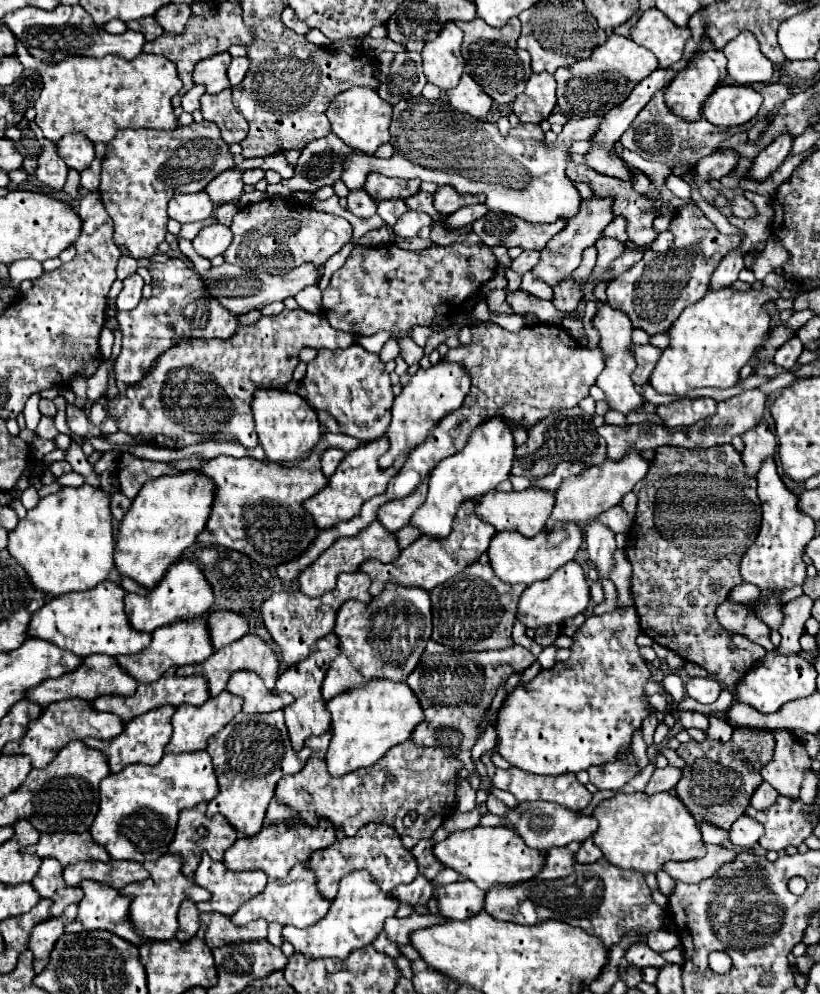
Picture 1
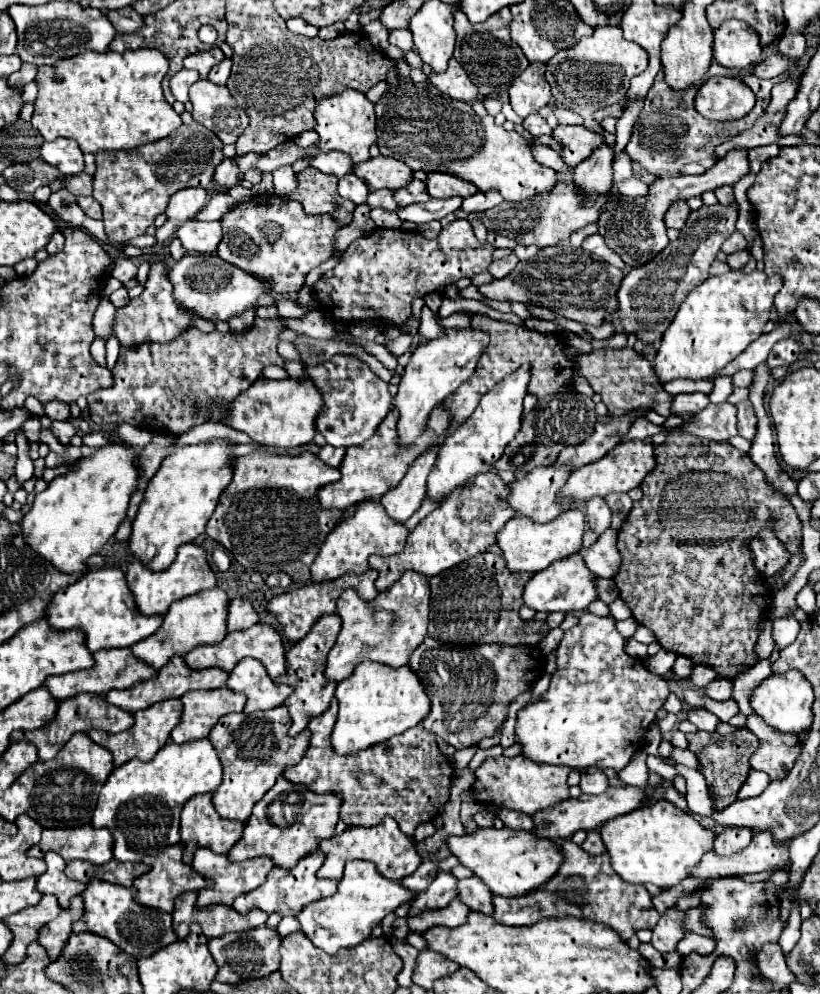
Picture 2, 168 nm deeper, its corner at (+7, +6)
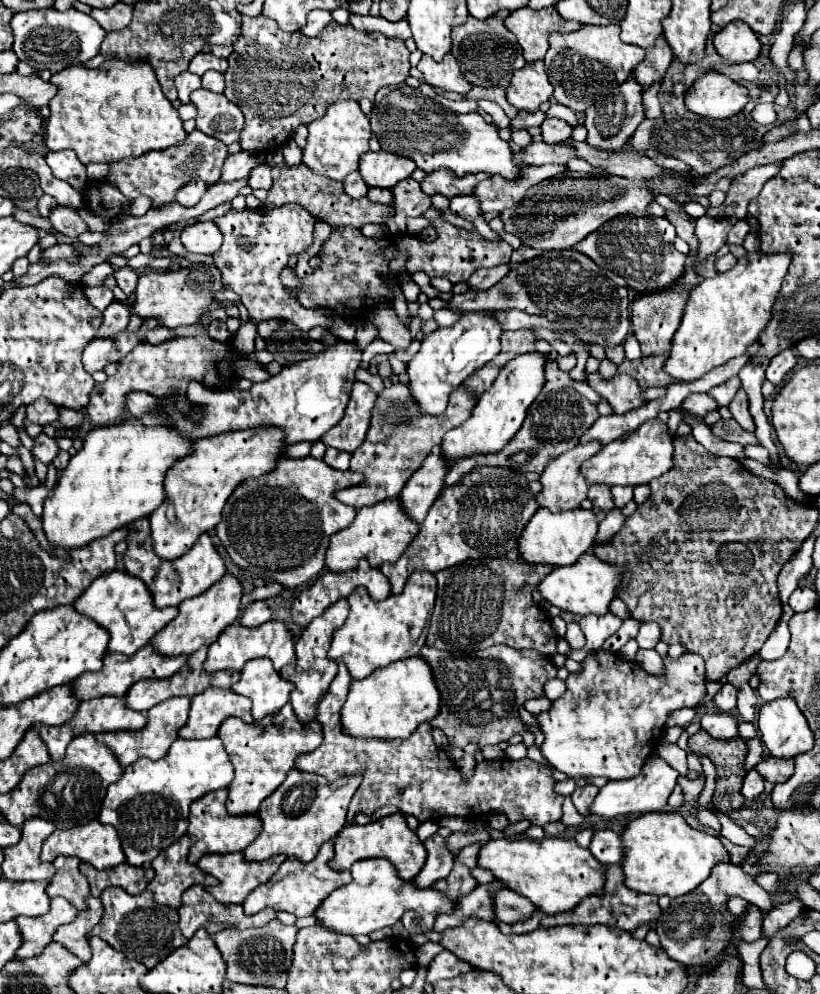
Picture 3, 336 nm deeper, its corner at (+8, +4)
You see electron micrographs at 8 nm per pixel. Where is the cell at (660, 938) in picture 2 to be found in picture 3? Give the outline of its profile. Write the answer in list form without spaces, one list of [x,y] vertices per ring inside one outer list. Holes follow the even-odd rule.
[[[731,862],[717,864],[711,876],[705,880],[705,884],[695,888],[689,896],[671,900],[671,906],[661,912],[655,926],[657,934],[661,936],[661,946],[669,954],[669,958],[685,966],[709,966],[711,960],[717,954],[721,954],[733,940],[731,928],[737,916],[733,916],[727,910],[727,902],[733,896],[745,898],[763,910],[771,908],[771,896],[757,882],[753,882],[741,868],[737,868]]]

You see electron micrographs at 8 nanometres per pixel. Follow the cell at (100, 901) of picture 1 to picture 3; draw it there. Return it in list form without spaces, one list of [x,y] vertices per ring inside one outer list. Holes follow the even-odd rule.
[[[111,886],[101,894],[101,902],[105,914],[97,926],[99,938],[103,938],[115,950],[121,950],[127,958],[143,962],[147,968],[153,968],[173,950],[187,944],[187,938],[179,930],[177,910],[169,906],[159,906],[149,890],[145,890],[145,894],[141,896],[131,896],[123,888]]]

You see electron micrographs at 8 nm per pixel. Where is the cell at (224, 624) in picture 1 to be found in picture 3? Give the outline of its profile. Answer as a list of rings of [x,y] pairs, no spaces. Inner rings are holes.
[[[253,602],[249,604],[249,608],[243,612],[241,624],[243,626],[257,626],[257,624],[265,624],[267,620],[271,620],[271,610],[267,606],[267,602]]]

